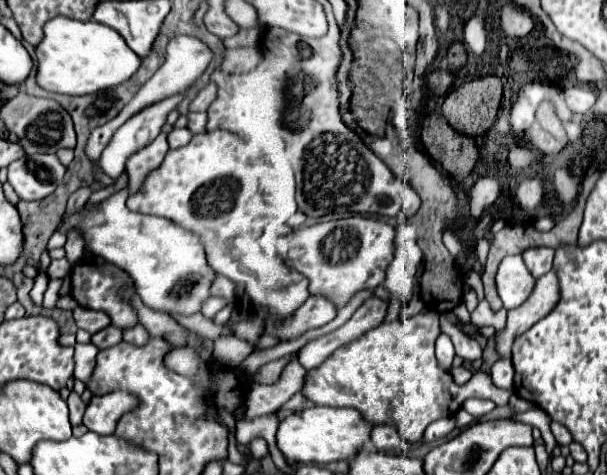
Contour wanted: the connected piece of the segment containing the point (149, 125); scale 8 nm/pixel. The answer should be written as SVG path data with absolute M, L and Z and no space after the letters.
M182 92L174 98L166 98L158 104L152 104L152 106L144 108L142 112L138 112L136 116L132 116L124 126L120 126L116 130L116 134L112 136L112 140L108 142L108 146L104 148L104 152L98 160L98 166L108 176L112 176L113 182L118 179L118 174L124 172L126 160L134 152L148 146L160 134L160 128L166 122L166 114L170 110L174 110L184 96L186 96L186 92Z

